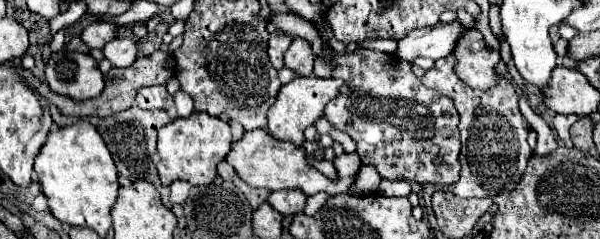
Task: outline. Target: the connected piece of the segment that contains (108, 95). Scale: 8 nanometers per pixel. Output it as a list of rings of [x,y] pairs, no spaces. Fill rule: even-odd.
[[[154,51],[154,53],[148,55],[148,57],[136,59],[130,67],[124,67],[124,69],[112,67],[112,69],[108,71],[108,75],[104,77],[104,81],[106,81],[104,91],[102,91],[98,97],[86,99],[86,101],[74,101],[74,99],[70,99],[70,97],[52,93],[48,85],[40,83],[30,71],[26,71],[26,69],[22,69],[22,67],[16,67],[16,71],[18,71],[20,77],[26,79],[32,87],[36,87],[38,93],[40,93],[42,97],[46,97],[50,103],[54,103],[54,105],[60,109],[60,113],[64,113],[64,115],[76,115],[76,117],[90,117],[90,115],[96,115],[96,117],[110,117],[112,113],[118,113],[118,111],[124,111],[124,109],[132,107],[138,89],[148,87],[148,85],[166,85],[166,81],[172,77],[172,73],[164,67],[164,61],[166,61],[166,59],[168,59],[168,53],[164,53],[164,51]]]

